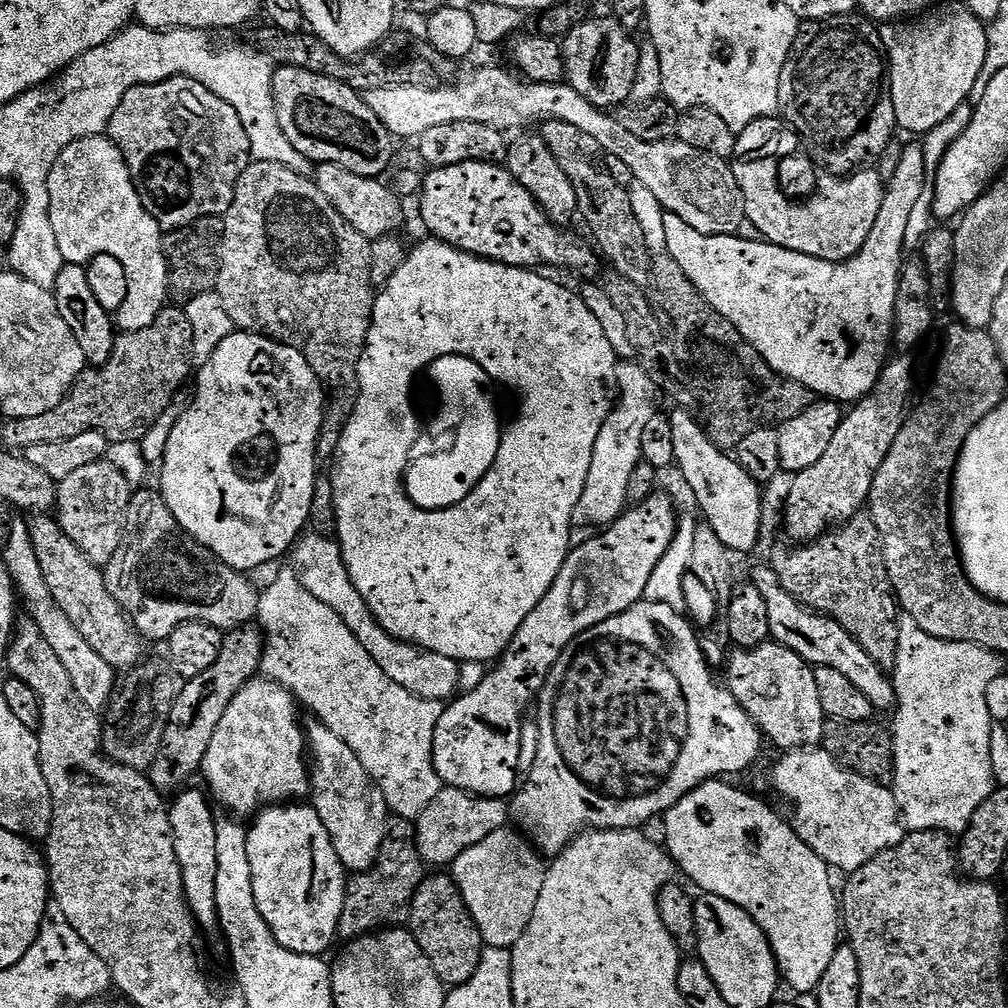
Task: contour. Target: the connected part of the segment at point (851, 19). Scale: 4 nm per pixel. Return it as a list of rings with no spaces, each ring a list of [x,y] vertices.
[[[860,14],[805,23],[782,70],[778,102],[783,123],[787,127],[789,124],[804,139],[804,144],[809,149],[804,148],[821,169],[824,167],[824,170],[834,176],[851,176],[865,165],[875,165],[882,150],[886,150],[886,146],[898,132],[892,101],[888,51],[884,49],[880,28]]]

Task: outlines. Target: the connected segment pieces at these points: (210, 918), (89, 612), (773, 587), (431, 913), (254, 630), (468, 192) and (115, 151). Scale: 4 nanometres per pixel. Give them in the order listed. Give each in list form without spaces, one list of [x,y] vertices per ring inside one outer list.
[[[181,791],[175,797],[177,800],[171,801],[168,810],[172,837],[174,838],[174,854],[178,854],[178,866],[182,870],[182,886],[184,887],[188,905],[192,910],[192,917],[196,919],[196,923],[201,929],[215,929],[218,924],[216,918],[216,875],[218,874],[217,817],[215,815],[212,816],[213,805],[203,791],[201,791],[202,793],[188,791]]]
[[[36,514],[28,520],[34,552],[42,569],[42,578],[50,586],[56,605],[74,622],[74,630],[90,642],[90,647],[117,670],[131,670],[145,659],[145,641],[132,626],[124,608],[110,594],[101,565],[90,562],[86,554],[62,530],[59,519],[52,514]]]
[[[771,566],[754,569],[750,583],[758,586],[766,601],[766,614],[770,614],[770,637],[773,641],[788,647],[811,666],[838,670],[852,685],[858,686],[866,694],[877,713],[891,713],[895,709],[896,685],[893,677],[884,676],[885,669],[874,662],[870,654],[866,654],[862,645],[842,625],[798,602],[788,593],[786,586],[782,586],[778,574]]]
[[[429,875],[420,883],[412,903],[410,931],[418,946],[422,946],[422,954],[430,958],[434,974],[438,974],[446,986],[467,984],[474,970],[478,970],[478,962],[486,945],[470,910],[466,910],[466,902],[451,875]]]
[[[259,627],[233,628],[225,635],[222,654],[218,654],[214,666],[198,674],[198,678],[183,681],[184,689],[181,687],[176,699],[172,701],[162,746],[152,767],[146,772],[148,779],[161,794],[183,789],[187,785],[184,783],[195,772],[197,775],[203,769],[206,750],[210,750],[210,738],[214,738],[214,730],[218,730],[222,714],[226,714],[230,702],[234,702],[234,694],[238,694],[238,690],[242,690],[242,686],[246,686],[249,680],[257,679],[263,657],[264,637]]]
[[[462,162],[458,166],[446,166],[445,168],[434,168],[427,173],[422,180],[422,187],[418,193],[418,201],[420,200],[420,216],[424,219],[424,224],[429,228],[431,235],[435,239],[440,240],[443,244],[454,246],[458,250],[468,252],[472,256],[481,256],[483,260],[493,260],[499,264],[509,264],[515,268],[530,268],[533,270],[539,269],[539,264],[549,264],[552,268],[569,268],[572,272],[581,272],[582,275],[588,276],[584,278],[592,278],[596,271],[601,271],[602,265],[601,257],[598,255],[597,249],[593,247],[587,239],[583,240],[580,236],[575,236],[574,233],[568,232],[572,230],[565,230],[561,225],[556,224],[550,217],[545,214],[541,208],[540,203],[529,194],[522,185],[514,179],[508,172],[507,167],[498,164],[487,164],[486,162]]]
[[[107,135],[82,138],[66,146],[66,150],[58,154],[58,162],[54,162],[50,170],[48,193],[50,222],[54,226],[54,238],[58,238],[58,250],[65,254],[71,253],[71,248],[76,252],[88,252],[87,254],[105,252],[118,258],[118,262],[122,262],[126,270],[128,297],[119,312],[115,313],[115,327],[121,333],[146,330],[146,326],[158,319],[169,303],[168,259],[164,256],[164,236],[160,223],[146,210],[120,147],[109,140]]]

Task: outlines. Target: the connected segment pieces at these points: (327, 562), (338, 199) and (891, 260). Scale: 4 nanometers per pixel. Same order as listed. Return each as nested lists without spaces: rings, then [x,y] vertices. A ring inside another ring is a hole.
[[[315,534],[305,535],[296,541],[290,560],[296,563],[294,568],[300,584],[306,586],[314,598],[326,602],[326,606],[330,606],[330,610],[334,610],[334,614],[338,614],[342,622],[350,626],[350,634],[354,634],[354,638],[366,646],[366,654],[370,654],[370,658],[382,666],[382,674],[386,674],[390,682],[398,682],[402,690],[410,690],[416,696],[441,702],[451,701],[461,691],[461,665],[457,661],[405,644],[403,640],[396,640],[386,630],[382,630],[374,614],[370,614],[370,606],[362,602],[362,594],[354,590],[354,582],[350,582],[348,567],[340,557],[340,545],[335,539]]]
[[[317,164],[314,168],[314,179],[318,190],[326,194],[330,206],[346,218],[358,234],[362,234],[368,241],[381,240],[383,236],[392,236],[404,224],[404,208],[401,197],[392,191],[383,179],[362,174],[350,174],[350,170],[340,168],[336,164]]]
[[[919,143],[908,144],[902,154],[902,162],[894,178],[886,182],[882,210],[870,238],[857,256],[851,256],[843,264],[810,258],[806,254],[791,252],[770,244],[763,239],[743,240],[743,235],[707,236],[698,234],[694,226],[686,226],[682,218],[665,212],[667,255],[694,282],[694,286],[706,298],[706,302],[722,318],[726,318],[742,334],[754,350],[774,371],[788,380],[798,382],[809,392],[825,400],[855,402],[868,396],[889,359],[888,347],[894,344],[896,327],[896,300],[900,296],[900,269],[906,259],[906,226],[910,226],[910,213],[918,198],[926,190],[930,169],[926,166],[924,149]]]

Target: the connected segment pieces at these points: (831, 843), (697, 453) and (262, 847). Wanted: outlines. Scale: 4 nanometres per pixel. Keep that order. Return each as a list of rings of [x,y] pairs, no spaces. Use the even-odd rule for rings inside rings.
[[[823,750],[785,751],[772,772],[776,792],[792,804],[792,829],[826,861],[829,869],[857,872],[878,854],[898,846],[906,829],[891,787],[848,772]]]
[[[676,410],[668,416],[670,431],[674,441],[675,467],[680,468],[680,476],[688,483],[688,488],[692,491],[692,496],[696,499],[698,507],[704,511],[703,519],[726,542],[726,546],[731,548],[733,553],[748,552],[760,540],[760,519],[764,516],[764,504],[760,501],[761,485],[731,455],[726,454],[725,449],[717,446],[707,432],[704,431],[701,421],[688,410]]]
[[[289,802],[261,808],[252,822],[246,838],[246,855],[250,857],[254,902],[258,902],[262,918],[266,918],[266,926],[270,926],[274,938],[286,950],[323,957],[324,951],[338,940],[346,869],[330,842],[330,834],[326,834],[326,826],[322,826],[322,818],[318,818],[315,808],[307,803]]]

